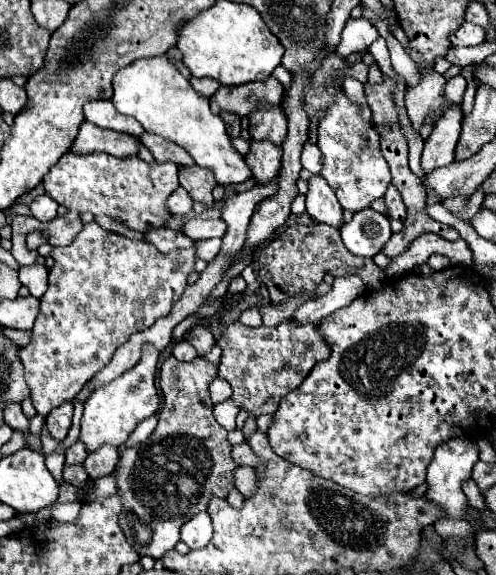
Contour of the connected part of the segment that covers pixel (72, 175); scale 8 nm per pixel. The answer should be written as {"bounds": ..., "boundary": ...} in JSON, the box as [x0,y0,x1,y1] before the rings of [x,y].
{"bounds":[44,153,180,231],"boundary":[[[66,153],[64,157],[60,157],[60,161],[48,171],[48,175],[44,177],[44,187],[46,187],[46,193],[58,201],[60,205],[72,209],[72,211],[78,211],[78,213],[84,213],[84,211],[90,211],[92,215],[110,215],[110,217],[116,217],[120,221],[124,221],[130,229],[136,229],[136,231],[146,231],[148,225],[166,225],[166,221],[170,219],[170,213],[164,205],[166,197],[180,185],[178,183],[178,165],[166,161],[166,163],[146,163],[142,161],[138,155],[130,155],[130,157],[114,157],[114,155],[108,155],[108,153],[92,153],[92,155],[72,155],[72,153]]]}

